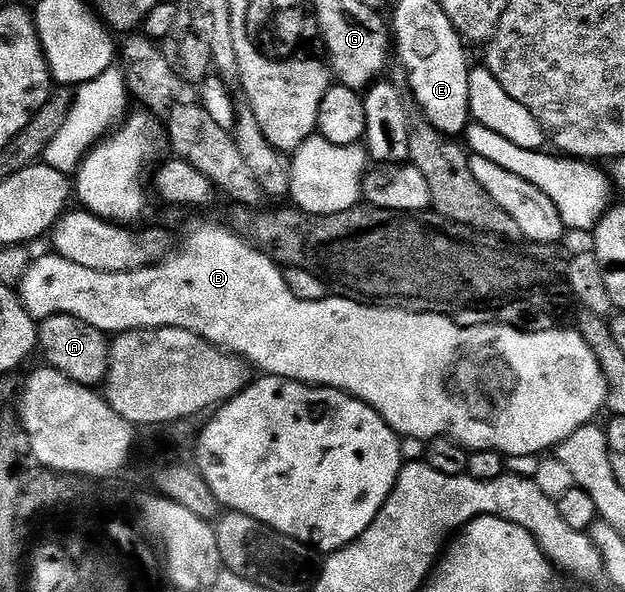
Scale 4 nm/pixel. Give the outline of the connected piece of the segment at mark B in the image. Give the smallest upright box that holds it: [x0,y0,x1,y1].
[18,224,607,456]

